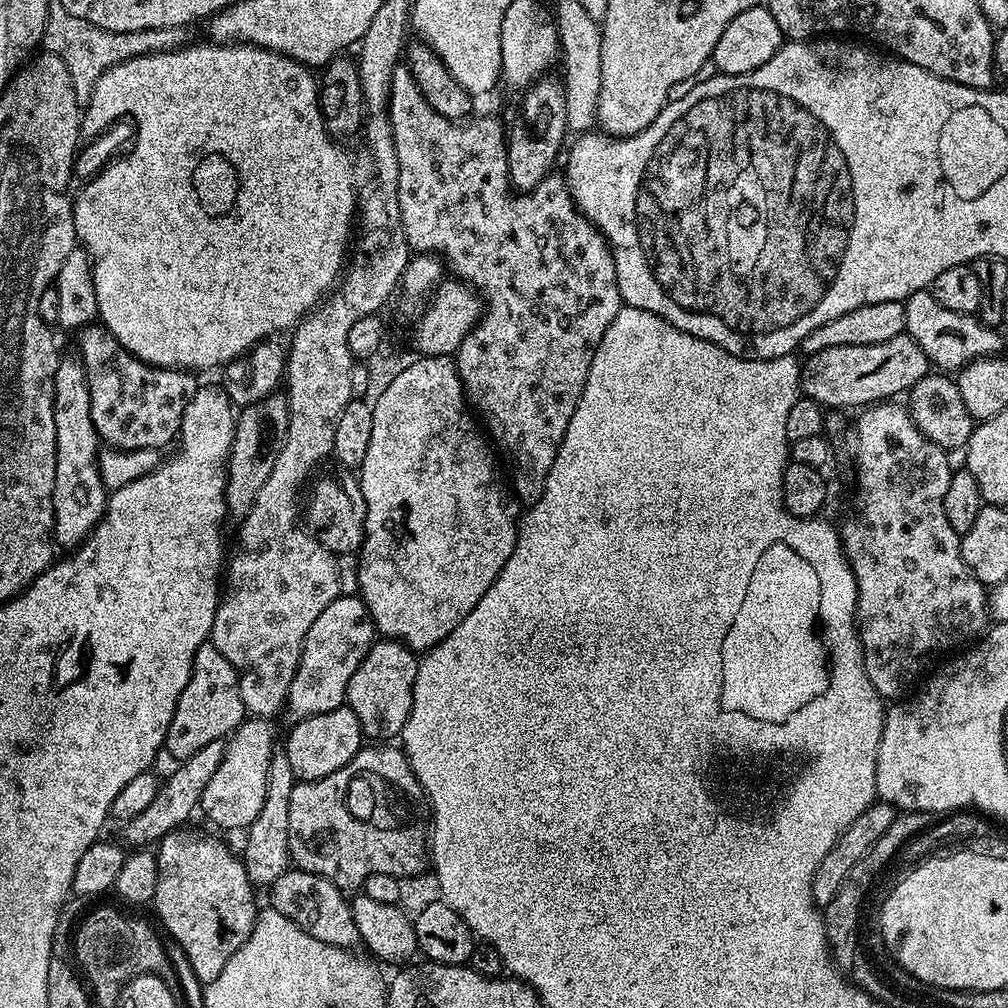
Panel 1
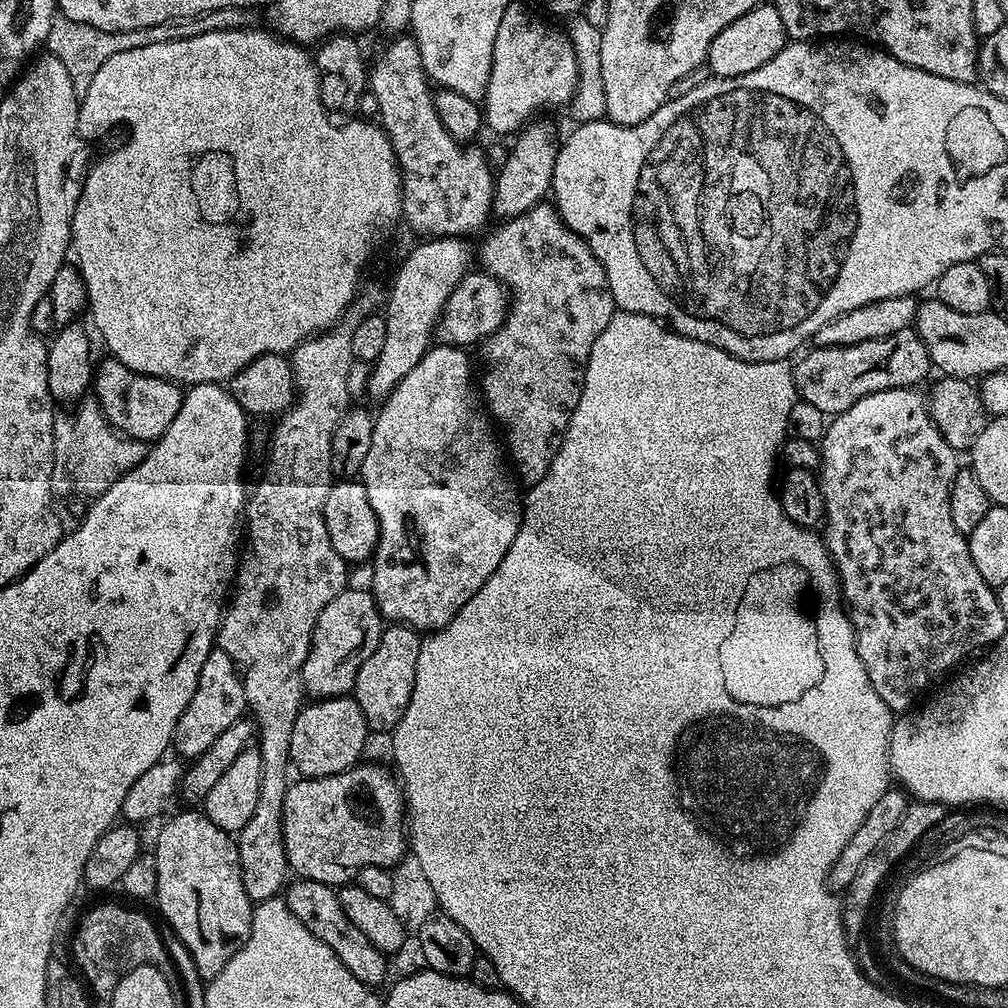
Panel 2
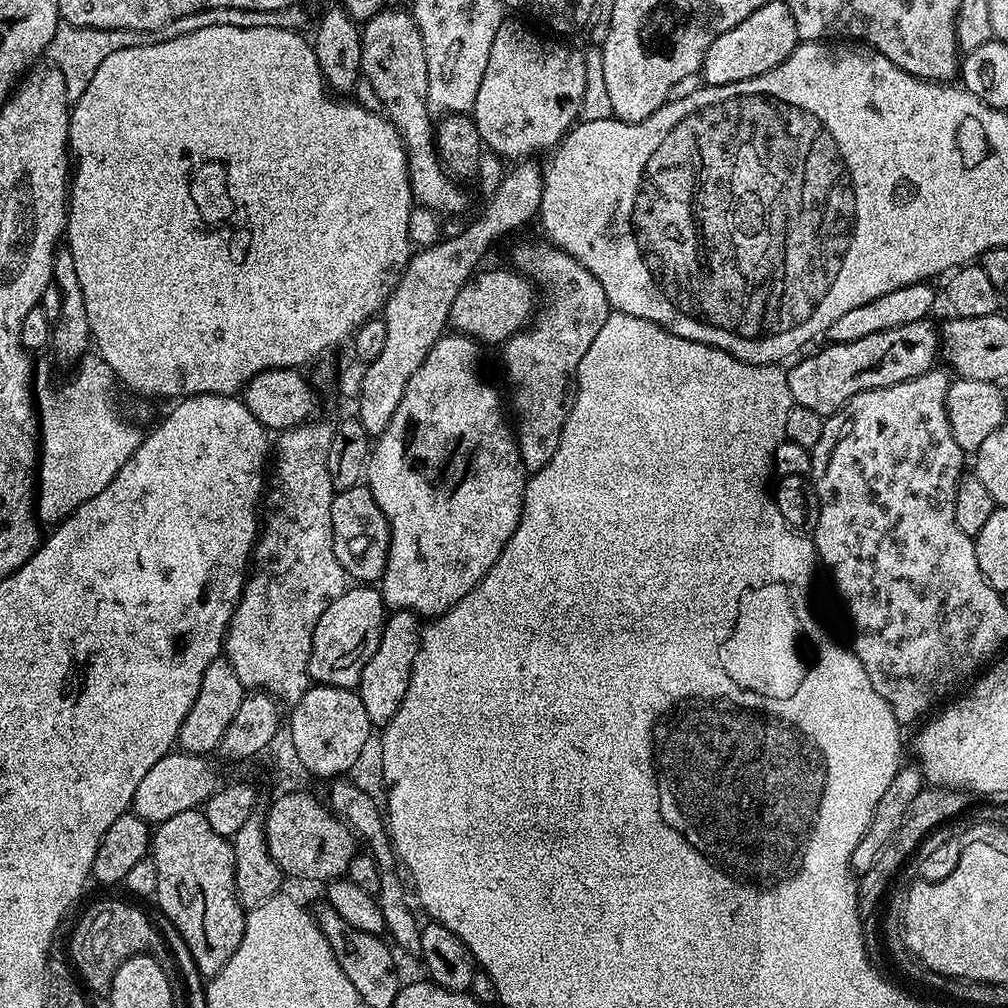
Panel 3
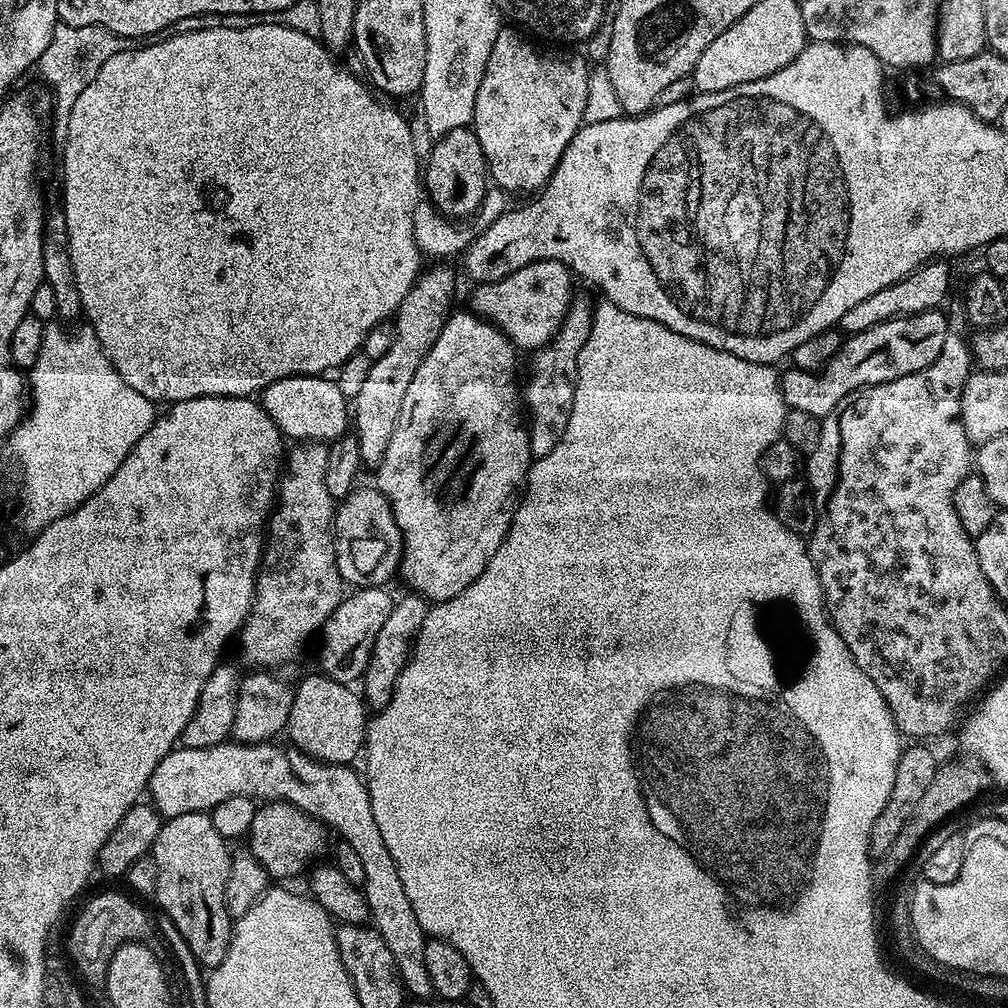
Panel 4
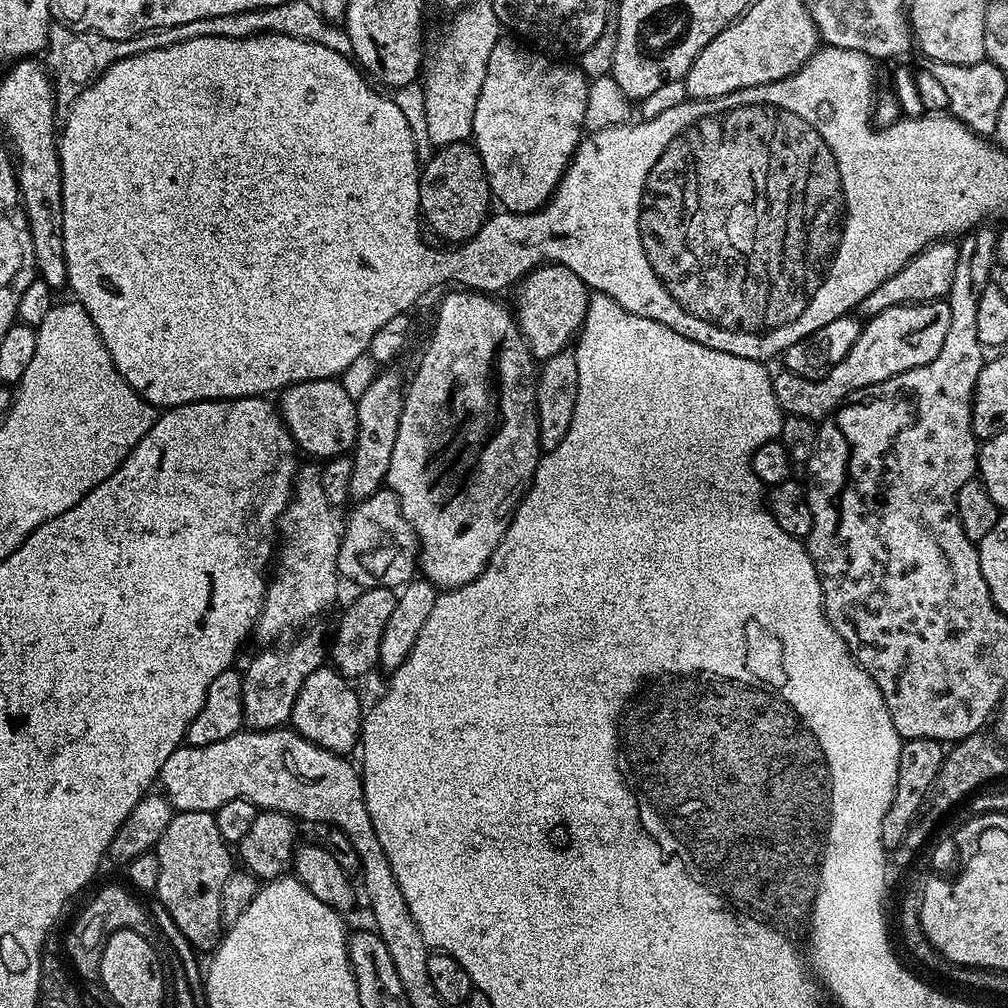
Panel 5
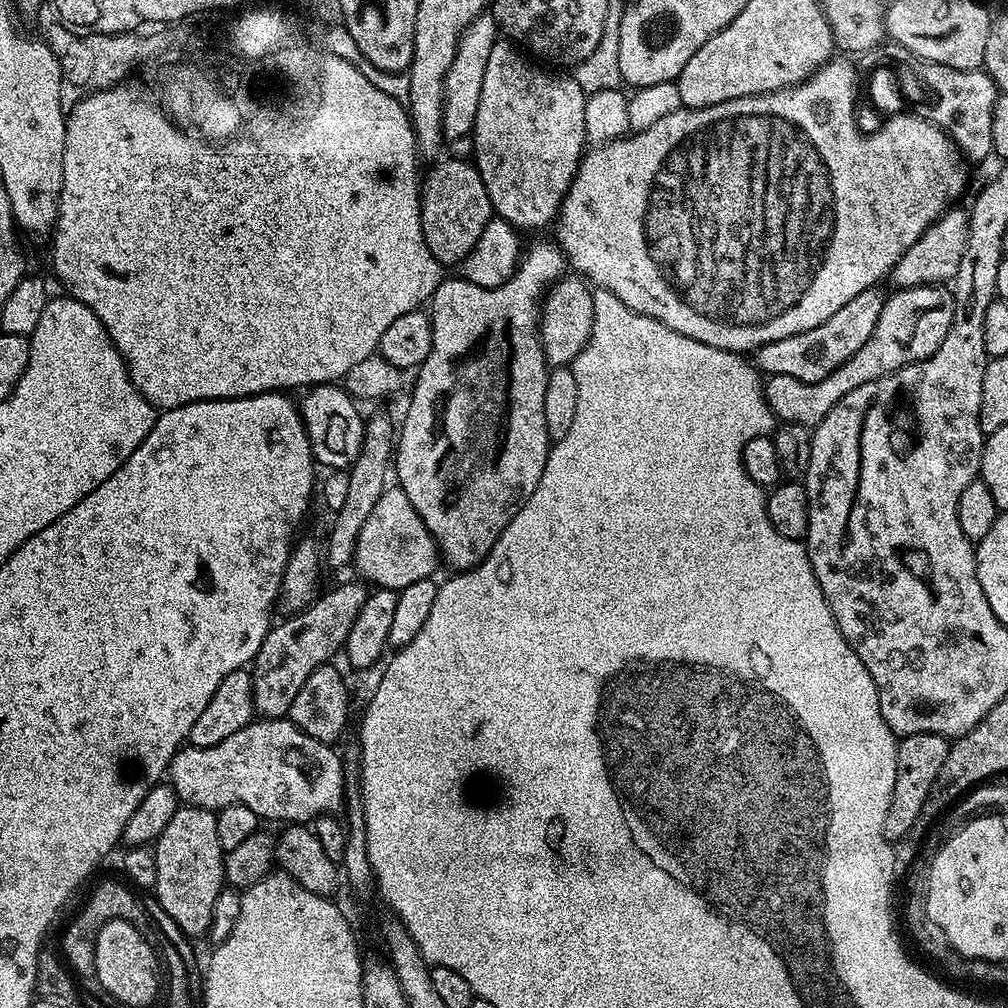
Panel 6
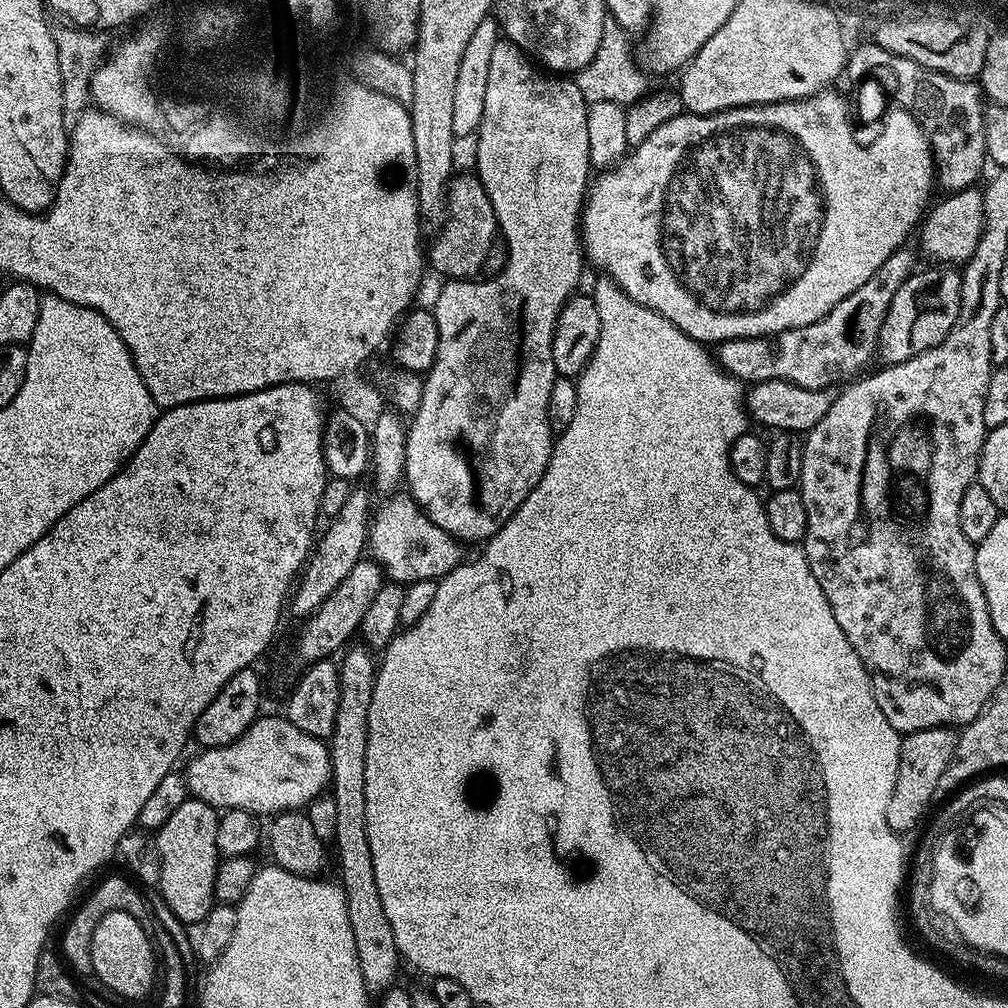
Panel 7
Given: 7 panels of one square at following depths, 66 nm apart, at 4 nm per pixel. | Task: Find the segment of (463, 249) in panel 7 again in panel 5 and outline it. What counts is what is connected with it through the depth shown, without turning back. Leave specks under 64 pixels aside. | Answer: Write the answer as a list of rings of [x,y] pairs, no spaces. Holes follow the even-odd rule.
[[[475,143],[451,144],[436,148],[428,164],[423,165],[420,174],[420,210],[425,225],[432,227],[436,236],[449,240],[449,245],[460,246],[474,238],[484,221],[490,215],[488,200],[493,195],[488,188],[486,170]]]

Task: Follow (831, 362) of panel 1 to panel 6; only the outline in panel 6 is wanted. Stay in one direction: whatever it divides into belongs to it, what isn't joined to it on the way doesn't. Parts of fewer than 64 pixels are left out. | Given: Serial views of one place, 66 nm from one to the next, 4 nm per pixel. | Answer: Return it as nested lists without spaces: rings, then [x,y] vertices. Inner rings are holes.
[[[927,284],[917,288],[902,288],[891,293],[884,301],[882,314],[878,314],[878,322],[874,326],[874,334],[866,338],[866,346],[858,350],[838,370],[834,370],[822,382],[802,382],[798,378],[790,378],[786,374],[768,376],[763,381],[764,397],[770,406],[773,417],[785,424],[807,424],[815,426],[850,390],[858,390],[858,386],[866,386],[866,382],[874,382],[878,378],[897,372],[908,364],[918,364],[930,358],[938,346],[942,346],[942,338],[950,330],[954,322],[954,298],[947,287],[938,284]]]

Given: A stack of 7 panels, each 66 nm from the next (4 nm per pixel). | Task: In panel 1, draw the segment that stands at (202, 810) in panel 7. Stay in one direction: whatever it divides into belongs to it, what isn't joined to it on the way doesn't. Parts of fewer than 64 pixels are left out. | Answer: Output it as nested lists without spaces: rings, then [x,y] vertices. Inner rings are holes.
[[[177,830],[169,832],[163,840],[159,841],[158,851],[156,852],[156,861],[158,862],[158,886],[156,887],[156,898],[154,901],[154,909],[156,908],[156,916],[164,923],[164,928],[169,932],[171,939],[182,946],[182,950],[186,950],[186,958],[190,958],[190,966],[194,966],[194,974],[198,974],[200,983],[207,986],[213,977],[220,973],[220,968],[226,966],[226,962],[230,958],[234,958],[234,954],[252,932],[252,922],[254,919],[254,907],[252,908],[252,892],[254,886],[250,882],[250,878],[244,873],[244,862],[239,855],[236,856],[223,844],[220,840],[211,840],[208,836],[203,836],[200,832],[184,832],[188,830]]]

